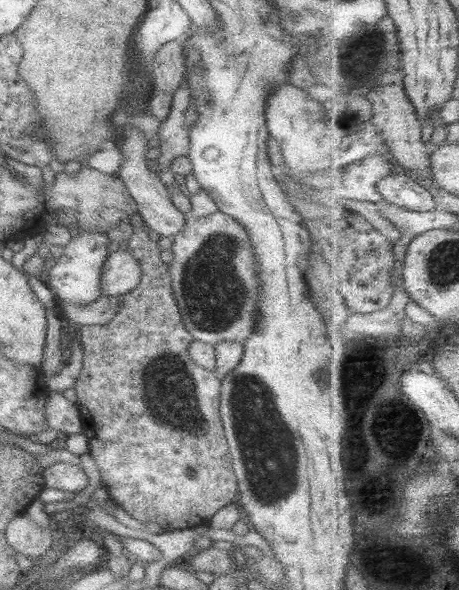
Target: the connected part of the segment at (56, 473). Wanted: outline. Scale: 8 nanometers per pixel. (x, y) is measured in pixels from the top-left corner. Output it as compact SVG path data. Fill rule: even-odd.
M58 462L43 469L43 487L59 489L68 494L87 487L87 478L80 465Z

